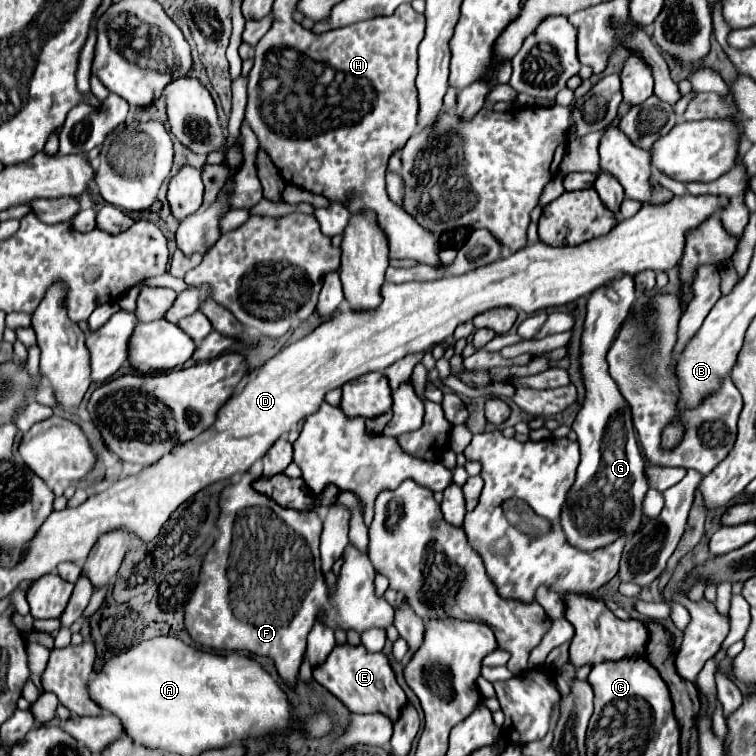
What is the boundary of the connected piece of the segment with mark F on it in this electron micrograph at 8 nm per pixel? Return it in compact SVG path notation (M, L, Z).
M251 472L243 474L237 484L225 486L219 494L219 518L217 530L219 536L215 544L207 550L201 562L199 582L185 602L185 630L193 642L215 648L237 652L237 648L255 652L259 656L267 656L275 662L277 674L287 684L289 690L295 690L299 668L305 656L307 634L311 632L315 620L319 618L325 626L337 630L355 630L365 632L373 626L389 626L393 620L393 606L375 594L373 578L375 570L367 554L359 552L353 546L344 550L344 564L335 582L335 592L329 594L329 586L323 580L320 558L320 535L323 528L317 512L299 512L289 510L265 494L257 494L253 490L253 482L261 476L253 476Z

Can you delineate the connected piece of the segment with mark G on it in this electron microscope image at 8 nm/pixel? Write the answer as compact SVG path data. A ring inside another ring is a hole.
M619 276L617 280L611 280L609 284L597 288L587 302L581 354L581 372L587 398L573 422L573 430L577 432L577 442L581 446L581 464L573 486L569 488L565 508L561 510L561 528L571 546L589 552L611 544L619 536L629 536L639 528L643 518L643 500L649 490L645 458L633 432L629 404L621 396L615 380L609 376L605 360L633 302L633 276Z

